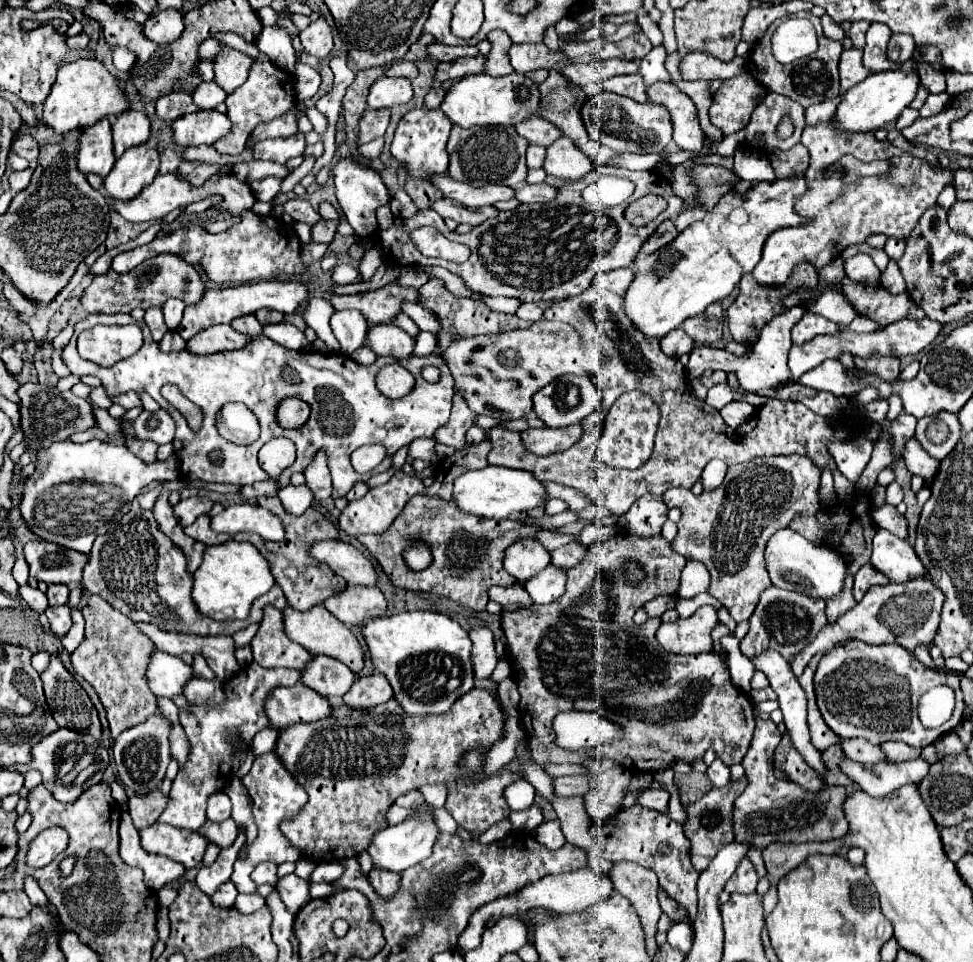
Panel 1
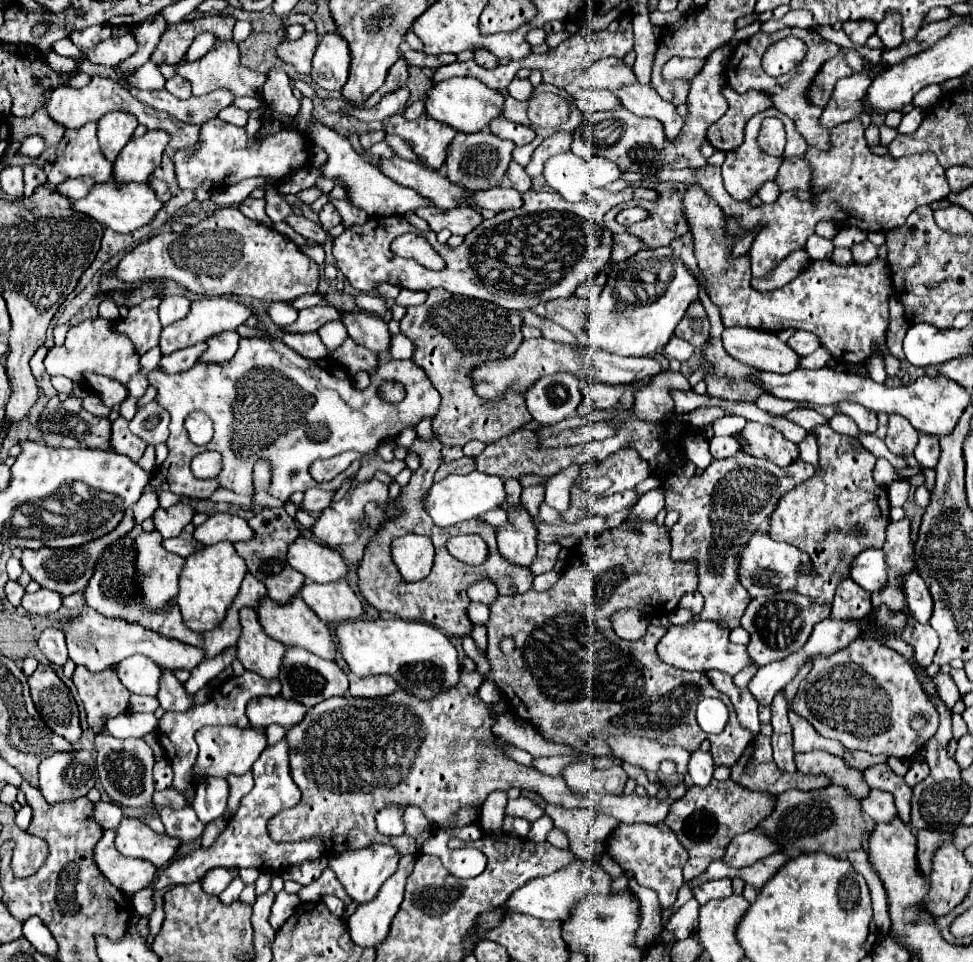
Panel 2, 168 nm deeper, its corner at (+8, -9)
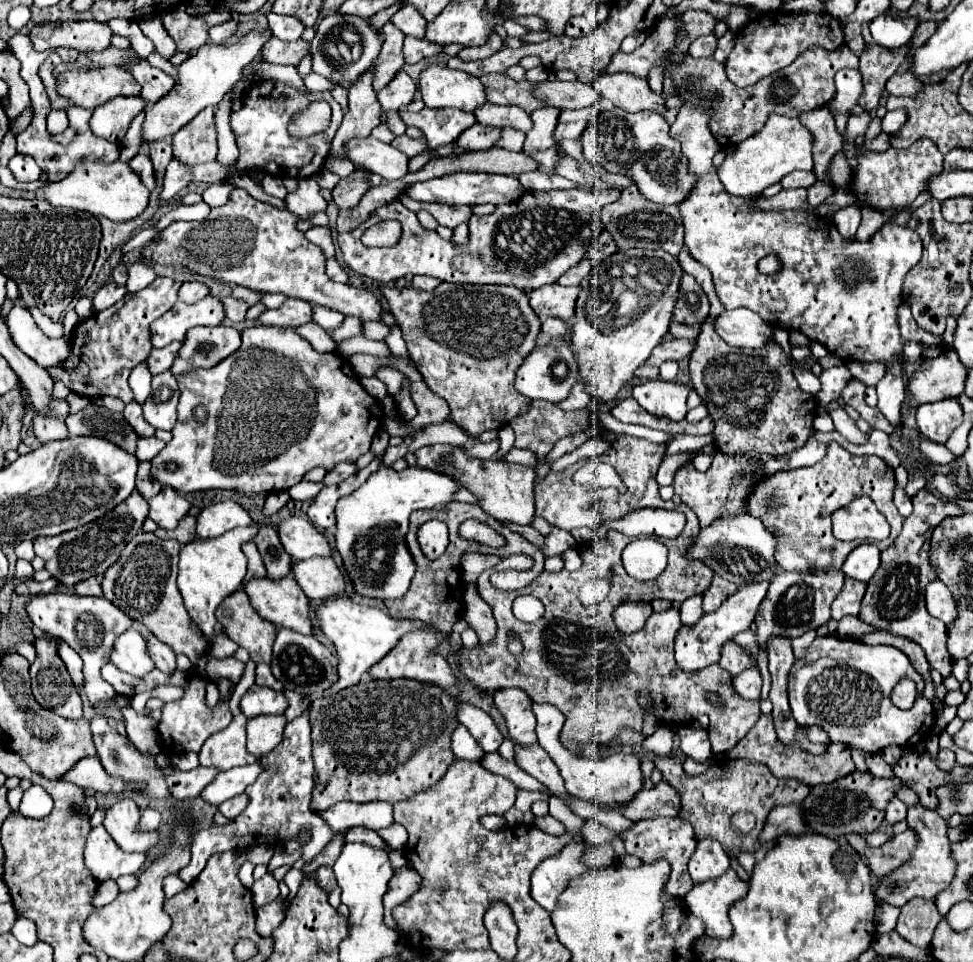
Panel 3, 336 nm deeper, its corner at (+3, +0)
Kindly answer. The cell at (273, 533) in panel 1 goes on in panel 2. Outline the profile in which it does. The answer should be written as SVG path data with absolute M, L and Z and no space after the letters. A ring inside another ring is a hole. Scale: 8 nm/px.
M214 514L204 524L194 530L194 538L206 546L216 542L238 542L238 540L252 540L254 530L246 520L232 514Z

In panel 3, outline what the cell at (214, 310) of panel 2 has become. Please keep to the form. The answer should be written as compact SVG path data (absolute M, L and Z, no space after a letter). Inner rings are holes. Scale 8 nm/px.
M209 295L193 305L177 301L161 319L151 323L151 345L165 347L171 341L183 341L189 329L197 325L219 325L223 317L223 303L217 297Z

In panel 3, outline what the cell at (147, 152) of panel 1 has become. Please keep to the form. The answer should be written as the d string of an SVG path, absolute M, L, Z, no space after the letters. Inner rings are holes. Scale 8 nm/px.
M251 29L241 41L233 45L213 45L213 43L201 45L189 59L185 59L177 67L179 75L175 79L173 89L163 99L145 105L147 119L143 125L143 141L157 141L165 135L173 135L183 125L187 125L199 111L217 105L241 79L241 69L259 55L261 47L271 37L273 33L269 29Z

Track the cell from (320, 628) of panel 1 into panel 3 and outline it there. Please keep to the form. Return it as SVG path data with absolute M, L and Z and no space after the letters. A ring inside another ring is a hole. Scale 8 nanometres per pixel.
M285 575L279 581L273 581L269 577L249 579L249 583L245 583L243 589L249 595L251 607L263 619L271 621L277 627L287 627L287 629L293 629L293 631L303 633L303 635L313 635L311 621L309 621L309 599L305 599L305 593L301 591L301 587L297 587L297 581L291 575Z

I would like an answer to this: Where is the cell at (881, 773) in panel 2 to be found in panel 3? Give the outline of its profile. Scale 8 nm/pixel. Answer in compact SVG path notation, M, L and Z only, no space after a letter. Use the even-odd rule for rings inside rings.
M917 805L917 807L909 807L907 823L909 823L909 829L917 837L917 845L915 845L915 849L909 857L909 863L905 861L903 865L899 865L895 871L891 871L885 877L871 875L873 895L877 899L881 899L883 903L889 903L889 905L895 905L895 907L903 907L913 897L935 899L951 883L953 871L955 871L953 857L949 855L949 845L951 843L947 839L947 821L939 813Z

